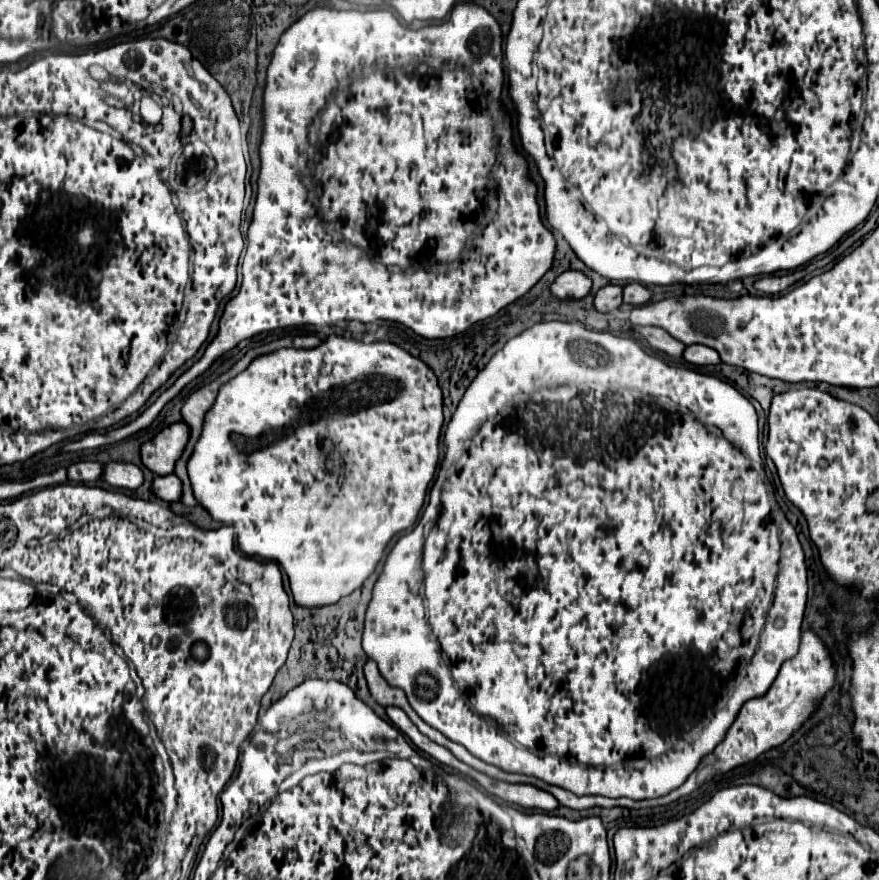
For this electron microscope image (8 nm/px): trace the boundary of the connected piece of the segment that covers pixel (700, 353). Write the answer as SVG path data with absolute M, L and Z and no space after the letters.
M692 344L686 346L684 350L684 360L696 366L706 366L706 364L720 364L720 356L714 348L702 346L702 344Z

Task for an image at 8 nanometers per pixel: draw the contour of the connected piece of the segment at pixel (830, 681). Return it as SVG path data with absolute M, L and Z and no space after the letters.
M806 630L802 632L800 636L800 650L798 654L792 658L792 660L786 660L780 668L780 674L778 678L774 680L772 688L768 690L766 696L762 698L754 698L754 700L748 700L736 722L732 724L732 728L728 730L726 738L722 744L718 744L718 748L714 748L712 754L708 754L698 770L680 786L676 788L674 792L662 796L662 798L656 798L656 800L630 800L630 798L604 798L604 796L574 796L572 792L566 792L564 788L558 788L558 786L552 786L552 784L546 784L534 776L522 776L522 774L510 774L510 772L502 772L500 768L494 768L492 764L482 764L482 760L478 760L476 756L470 756L470 752L466 752L466 748L462 748L460 744L454 744L452 740L446 740L446 736L438 734L438 736L430 736L430 740L438 740L440 746L448 748L458 760L466 762L468 766L476 768L478 772L484 772L488 774L490 778L496 778L496 780L504 780L504 782L522 782L522 784L532 784L536 788L542 788L546 792L550 792L558 802L560 806L566 806L566 808L572 808L572 810L584 810L584 808L594 808L594 806L600 806L600 808L614 808L614 806L620 806L620 808L630 808L630 810L640 810L640 808L654 808L654 806L666 806L682 796L688 796L692 794L698 786L702 786L704 782L712 780L714 776L718 774L726 774L728 770L732 768L738 768L746 762L752 762L756 760L760 754L768 752L770 748L776 748L776 746L782 746L788 738L792 738L792 734L806 722L812 718L812 714L818 710L820 702L824 700L824 696L832 690L836 682L836 666L834 666L834 660L830 656L830 650L826 648L826 644L822 642L822 638L814 632L814 630Z

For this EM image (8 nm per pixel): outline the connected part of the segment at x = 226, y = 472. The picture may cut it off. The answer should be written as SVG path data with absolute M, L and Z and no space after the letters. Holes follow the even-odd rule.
M330 336L326 342L322 342L318 348L312 350L296 350L296 348L282 348L274 354L266 354L256 358L242 374L238 374L234 380L224 384L218 392L216 404L210 408L204 420L204 430L202 438L194 448L194 454L188 460L188 476L192 480L192 490L198 502L212 514L214 520L222 524L230 524L238 532L238 542L240 550L248 556L260 556L262 560L274 560L280 562L284 572L290 578L290 588L296 604L316 608L316 606L326 606L338 602L342 596L352 594L356 588L362 586L362 582L374 572L376 564L380 562L386 544L390 538L402 530L406 530L406 516L410 514L412 506L392 506L390 514L378 516L376 518L376 500L420 500L420 508L426 498L428 484L434 478L436 466L438 466L438 442L440 442L440 428L442 428L444 416L442 416L442 392L438 386L438 380L434 372L418 358L410 356L402 348L390 342L356 342L348 340L342 336ZM330 438L334 442L334 448L346 458L346 464L340 468L338 474L330 474L324 460L322 460L322 450L320 450L320 440ZM242 494L244 508L236 508L236 496Z

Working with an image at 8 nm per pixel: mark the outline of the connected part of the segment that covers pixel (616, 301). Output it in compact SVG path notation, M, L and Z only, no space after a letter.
M608 284L598 290L594 298L594 306L598 312L612 312L622 304L622 286Z

